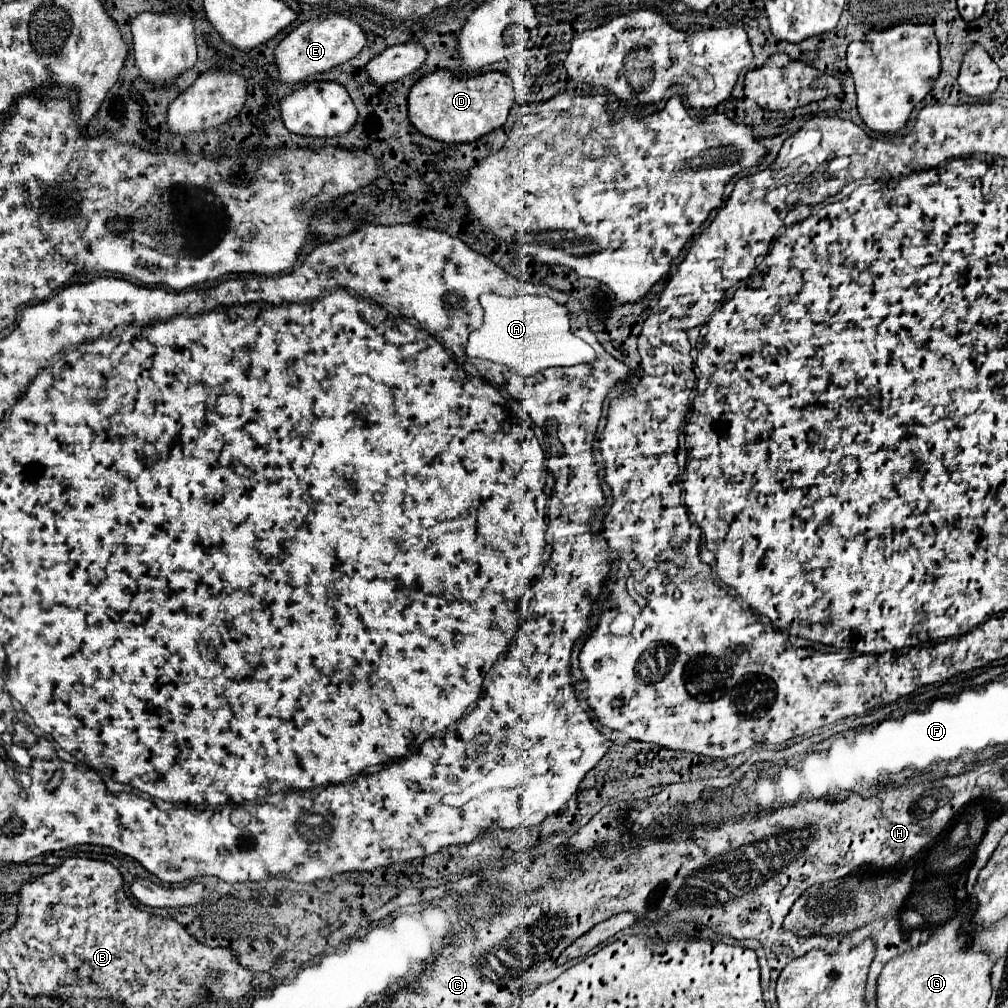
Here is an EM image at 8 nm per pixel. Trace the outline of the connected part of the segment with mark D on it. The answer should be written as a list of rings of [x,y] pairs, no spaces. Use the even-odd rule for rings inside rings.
[[[436,70],[420,78],[408,94],[408,116],[412,126],[438,142],[474,142],[506,124],[514,104],[510,78],[502,72],[486,72],[474,78],[456,78],[448,70]]]

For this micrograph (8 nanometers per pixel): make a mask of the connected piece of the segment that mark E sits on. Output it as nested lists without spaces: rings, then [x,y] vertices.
[[[328,14],[324,20],[308,20],[294,28],[278,46],[276,46],[276,66],[278,66],[278,80],[286,86],[296,86],[302,82],[312,82],[320,74],[348,62],[366,46],[366,36],[362,28],[338,14]]]

